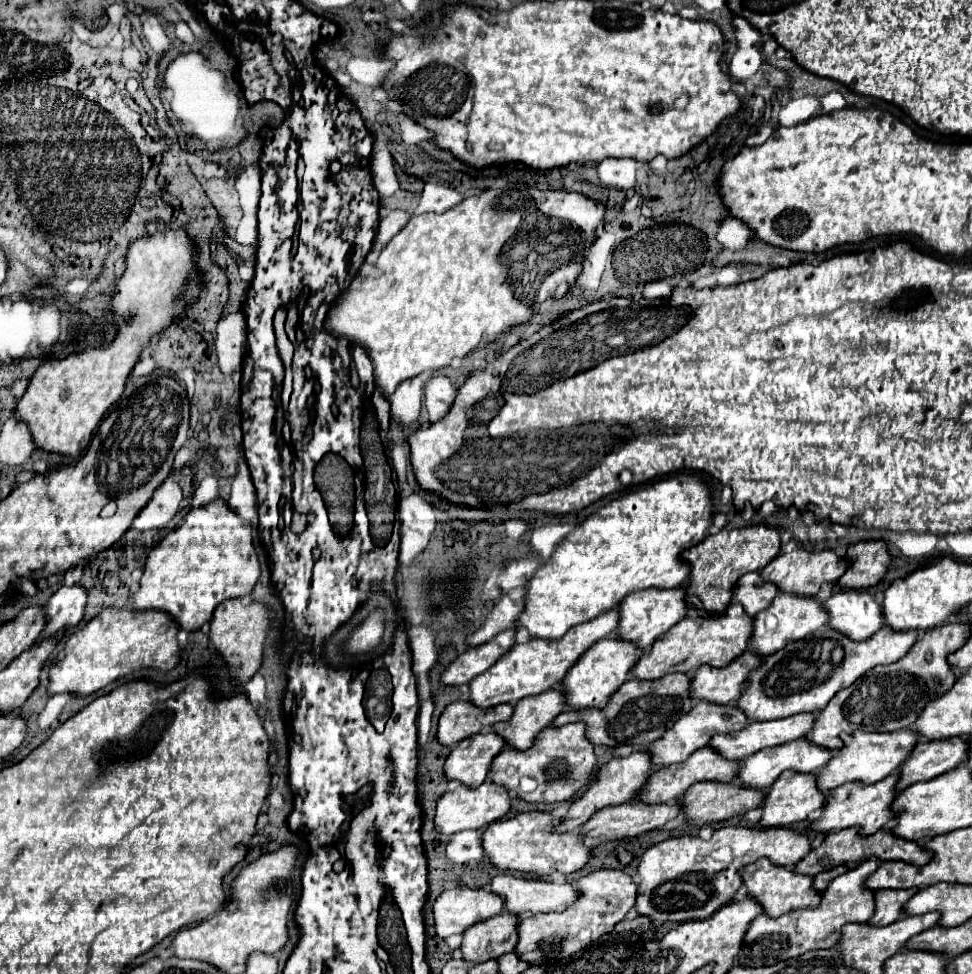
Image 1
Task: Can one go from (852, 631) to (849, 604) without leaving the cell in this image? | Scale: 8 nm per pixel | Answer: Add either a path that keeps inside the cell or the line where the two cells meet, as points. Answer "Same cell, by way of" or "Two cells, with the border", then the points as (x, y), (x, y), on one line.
Same cell, by way of (849, 618)

